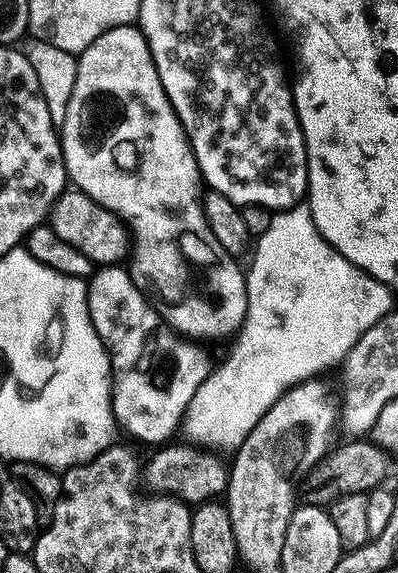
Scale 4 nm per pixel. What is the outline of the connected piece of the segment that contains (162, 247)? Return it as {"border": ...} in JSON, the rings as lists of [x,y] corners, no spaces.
{"border":[[[121,25],[115,29],[109,29],[104,35],[96,38],[77,58],[78,74],[75,77],[75,85],[72,87],[71,98],[64,114],[64,121],[60,126],[60,140],[62,154],[66,164],[66,176],[69,184],[81,193],[100,203],[108,211],[118,214],[123,222],[128,223],[128,237],[132,242],[132,252],[129,254],[128,272],[138,283],[139,289],[147,294],[156,306],[163,322],[171,330],[185,335],[190,339],[202,339],[198,337],[222,337],[225,333],[233,334],[246,320],[246,275],[243,266],[238,266],[235,258],[215,239],[212,227],[206,218],[204,208],[204,182],[202,172],[198,170],[198,164],[194,158],[194,152],[190,141],[186,138],[184,127],[160,83],[160,75],[156,71],[156,63],[152,59],[152,51],[146,42],[146,36],[141,29],[134,25]]]}

